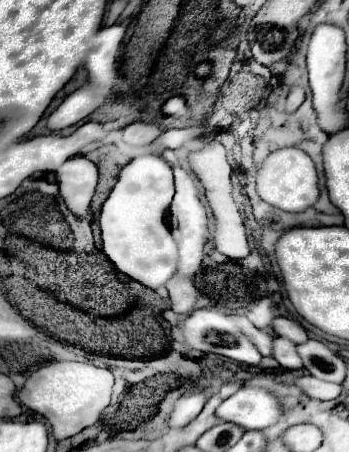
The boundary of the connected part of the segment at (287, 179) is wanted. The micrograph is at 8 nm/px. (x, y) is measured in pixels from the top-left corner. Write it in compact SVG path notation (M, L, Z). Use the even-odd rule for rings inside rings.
M282 148L272 152L258 172L256 190L264 202L284 212L302 212L314 206L314 202L318 200L318 174L312 158L300 148Z

